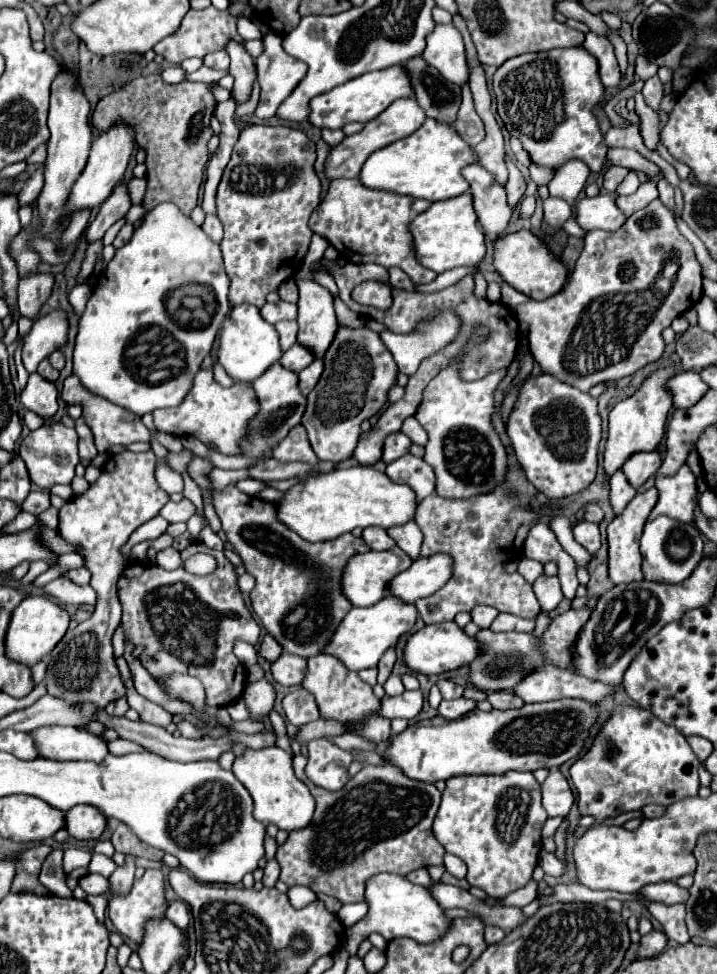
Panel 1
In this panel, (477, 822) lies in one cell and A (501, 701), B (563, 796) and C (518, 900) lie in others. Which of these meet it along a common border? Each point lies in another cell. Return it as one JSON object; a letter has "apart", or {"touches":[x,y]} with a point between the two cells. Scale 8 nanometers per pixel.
{"A":"apart","B":{"touches":[541,802]},"C":{"touches":[516,889]}}

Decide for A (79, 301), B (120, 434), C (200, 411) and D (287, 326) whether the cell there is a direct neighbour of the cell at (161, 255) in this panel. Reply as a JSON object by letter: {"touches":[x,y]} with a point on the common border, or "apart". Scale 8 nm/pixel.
{"A":{"touches":[84,306]},"B":{"touches":[104,397]},"C":{"touches":[184,396]},"D":"apart"}

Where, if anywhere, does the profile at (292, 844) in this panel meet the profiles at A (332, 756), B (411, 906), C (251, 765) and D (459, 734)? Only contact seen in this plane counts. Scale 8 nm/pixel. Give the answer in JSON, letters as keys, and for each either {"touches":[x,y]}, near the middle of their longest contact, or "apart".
{"A":{"touches":[319,785]},"B":{"touches":[378,874]},"C":{"touches":[310,795]},"D":{"touches":[408,775]}}

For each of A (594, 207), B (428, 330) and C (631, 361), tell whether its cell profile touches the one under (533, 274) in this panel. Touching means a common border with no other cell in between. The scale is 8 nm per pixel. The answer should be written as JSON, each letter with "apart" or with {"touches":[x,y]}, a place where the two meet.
{"A":"apart","B":"apart","C":{"touches":[551,295]}}

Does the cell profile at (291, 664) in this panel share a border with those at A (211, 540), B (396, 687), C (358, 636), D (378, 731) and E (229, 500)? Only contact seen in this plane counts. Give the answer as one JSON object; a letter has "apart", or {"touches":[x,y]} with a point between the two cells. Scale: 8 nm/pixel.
{"A":"apart","B":"apart","C":"apart","D":{"touches":[305,672]},"E":{"touches":[295,654]}}

